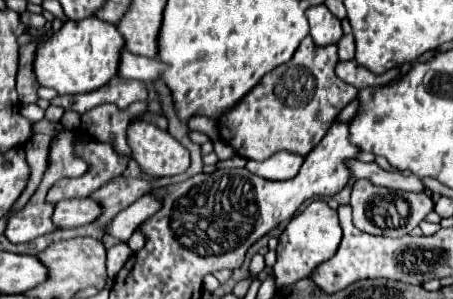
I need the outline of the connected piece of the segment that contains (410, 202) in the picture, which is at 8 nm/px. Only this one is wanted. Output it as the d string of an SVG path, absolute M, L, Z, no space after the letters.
M357 180L351 192L351 208L353 208L353 224L367 234L373 236L389 236L389 238L401 238L411 234L425 216L433 210L433 200L429 194L411 194L401 190L387 190L381 186L375 186L367 180Z

